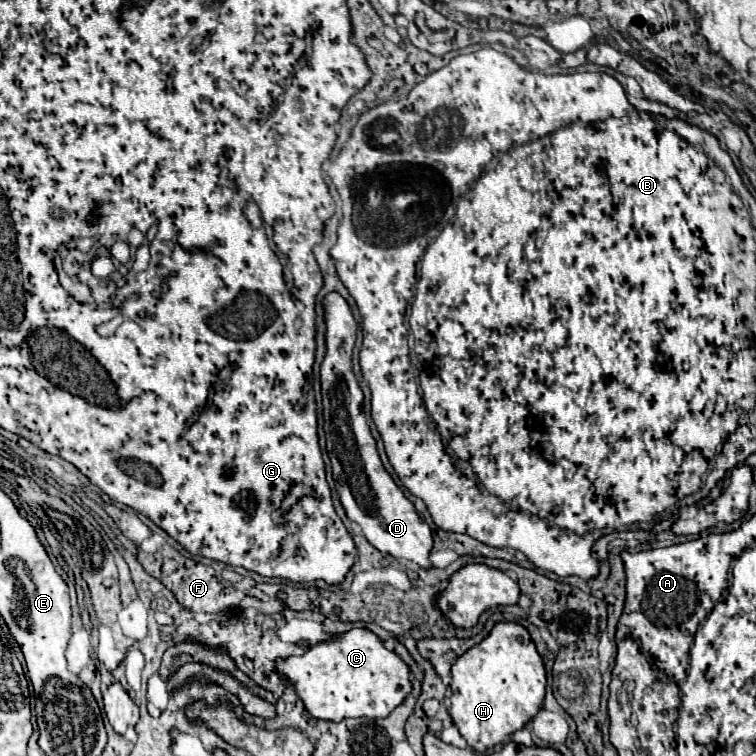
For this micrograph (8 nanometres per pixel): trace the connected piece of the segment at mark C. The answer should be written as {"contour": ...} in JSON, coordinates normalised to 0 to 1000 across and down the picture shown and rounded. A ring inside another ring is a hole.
{"contour":[[[466,831],[450,841],[442,841],[439,847],[407,854],[407,860],[399,868],[368,870],[365,889],[389,907],[392,918],[402,929],[405,942],[413,950],[437,955],[450,955],[455,950],[474,950],[474,947],[511,950],[526,931],[532,931],[532,926],[545,913],[540,881],[519,860],[511,860],[503,844],[484,831]]]}

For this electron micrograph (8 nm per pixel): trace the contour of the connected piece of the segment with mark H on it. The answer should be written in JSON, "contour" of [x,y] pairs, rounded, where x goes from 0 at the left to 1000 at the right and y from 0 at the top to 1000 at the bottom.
{"contour":[[[656,823],[648,839],[598,878],[595,947],[627,992],[648,992],[677,968],[693,963],[717,937],[722,886],[698,833],[683,823]]]}

